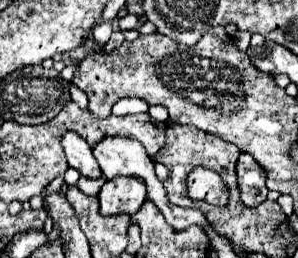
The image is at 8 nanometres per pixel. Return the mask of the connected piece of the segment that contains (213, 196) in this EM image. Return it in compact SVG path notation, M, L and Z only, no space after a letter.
M196 167L188 175L188 195L194 201L202 199L212 205L226 205L228 201L228 193L224 189L222 177L212 169L204 169L204 167Z

